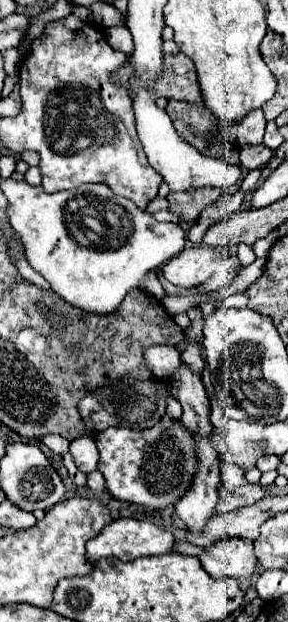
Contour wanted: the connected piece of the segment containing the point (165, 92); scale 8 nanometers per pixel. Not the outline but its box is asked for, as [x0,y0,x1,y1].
[155,54,201,102]

